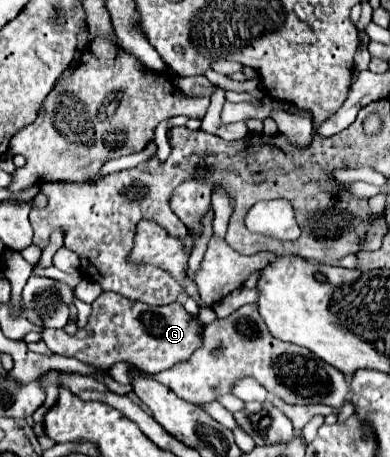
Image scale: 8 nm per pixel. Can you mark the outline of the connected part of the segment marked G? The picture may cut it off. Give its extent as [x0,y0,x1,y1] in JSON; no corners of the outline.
[41,293,203,375]

